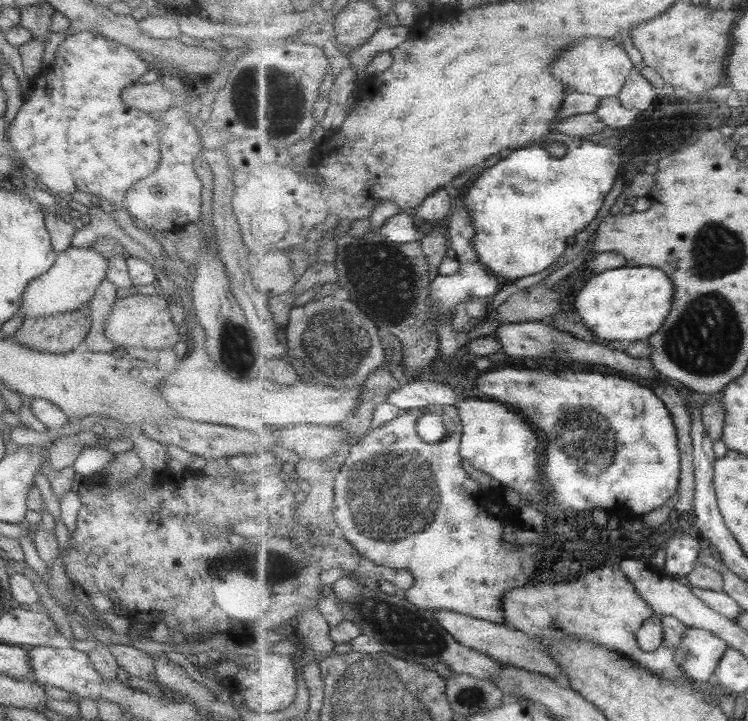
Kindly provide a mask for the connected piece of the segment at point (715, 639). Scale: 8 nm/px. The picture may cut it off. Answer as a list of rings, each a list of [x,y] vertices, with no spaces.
[[[689,627],[682,646],[678,648],[677,661],[691,678],[699,683],[708,683],[714,680],[730,646],[712,630]]]

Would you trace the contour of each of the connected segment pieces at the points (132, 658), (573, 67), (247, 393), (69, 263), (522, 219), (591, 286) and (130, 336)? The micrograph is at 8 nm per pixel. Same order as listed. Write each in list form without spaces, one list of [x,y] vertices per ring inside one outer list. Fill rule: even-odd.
[[[119,641],[109,644],[108,647],[116,657],[118,666],[123,668],[130,677],[138,676],[152,682],[157,681],[154,662],[149,653],[133,646],[119,644]]]
[[[597,36],[586,37],[570,45],[553,64],[554,77],[564,85],[569,85],[572,92],[579,91],[602,98],[620,96],[636,68],[622,45],[614,39]]]
[[[195,350],[186,358],[186,362],[179,361],[178,372],[170,374],[168,380],[162,384],[162,388],[158,388],[162,399],[166,399],[166,404],[174,409],[178,416],[198,421],[210,422],[210,424],[226,424],[232,428],[244,428],[244,430],[257,431],[259,429],[266,429],[274,426],[292,426],[292,425],[336,425],[344,422],[350,414],[360,406],[360,398],[364,395],[364,390],[367,384],[362,384],[362,387],[346,387],[338,389],[334,385],[322,384],[316,380],[308,383],[298,381],[295,385],[282,385],[272,382],[270,379],[266,380],[236,380],[232,376],[228,376],[226,372],[222,372],[212,357],[204,350]]]
[[[70,247],[59,252],[54,264],[44,274],[27,284],[22,294],[22,304],[15,314],[22,313],[24,318],[38,320],[44,315],[70,313],[89,305],[100,283],[106,278],[106,268],[108,268],[108,259],[91,247]]]
[[[558,130],[547,141],[566,144],[567,154],[557,158],[542,144],[516,149],[510,158],[486,170],[466,196],[478,231],[474,240],[478,253],[490,271],[509,283],[556,264],[564,256],[568,240],[598,218],[624,170],[616,148]]]
[[[628,265],[602,274],[588,281],[576,299],[582,322],[598,338],[596,340],[632,340],[632,343],[658,334],[674,310],[677,285],[665,269],[650,265]]]
[[[162,292],[158,295],[143,295],[137,293],[125,298],[116,299],[108,321],[106,321],[104,334],[120,346],[128,348],[162,349],[173,348],[177,343],[183,341],[183,336],[178,332],[178,327],[172,320],[168,309],[169,297]]]

